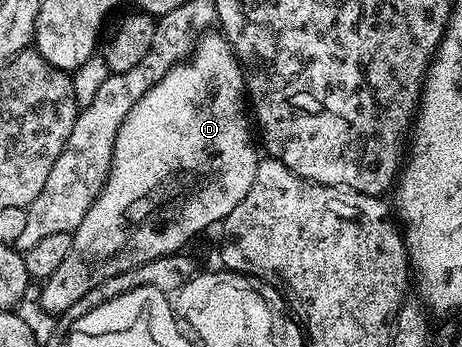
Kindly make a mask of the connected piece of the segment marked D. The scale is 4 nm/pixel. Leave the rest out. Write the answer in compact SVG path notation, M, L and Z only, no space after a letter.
M216 30L201 36L187 59L175 64L153 88L146 90L146 94L142 94L142 98L138 98L138 102L130 110L130 114L126 114L112 147L112 165L108 180L98 194L98 198L90 206L90 210L86 210L86 218L82 218L82 222L72 233L72 252L66 254L62 266L58 266L58 270L54 270L54 274L50 274L50 278L43 281L41 288L44 289L40 292L40 304L46 311L62 314L66 310L70 310L70 306L74 306L74 302L78 302L78 298L90 294L90 290L94 290L94 286L102 286L102 282L106 282L106 278L114 278L114 274L122 274L126 270L134 270L140 264L154 262L154 258L177 255L181 250L187 249L184 247L199 232L206 231L211 224L219 225L223 222L230 214L230 210L234 210L234 206L238 206L238 202L242 202L242 198L246 198L246 194L250 194L250 186L254 186L254 174L258 174L262 156L258 151L257 141L256 144L252 141L254 124L250 119L250 104L246 99L246 73L240 67L240 62L231 45L228 44L227 37L219 31L214 31Z

